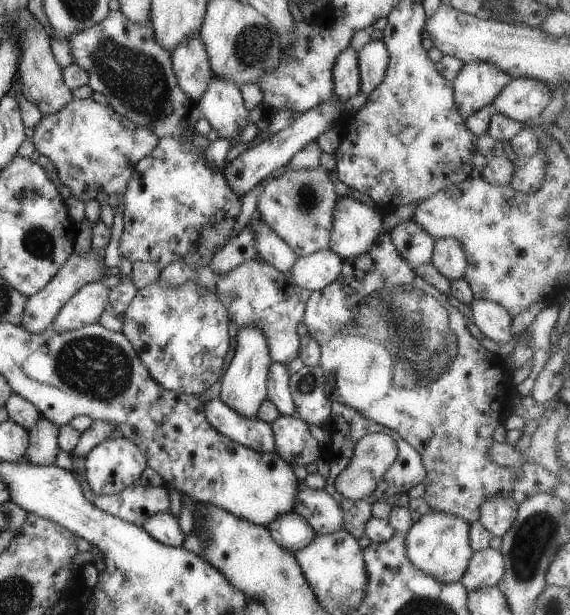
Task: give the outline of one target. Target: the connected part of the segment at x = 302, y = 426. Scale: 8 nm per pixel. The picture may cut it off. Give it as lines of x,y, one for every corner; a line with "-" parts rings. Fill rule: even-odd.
278,415
270,424
276,453
289,466
306,466
324,451
309,434
306,423
292,416

